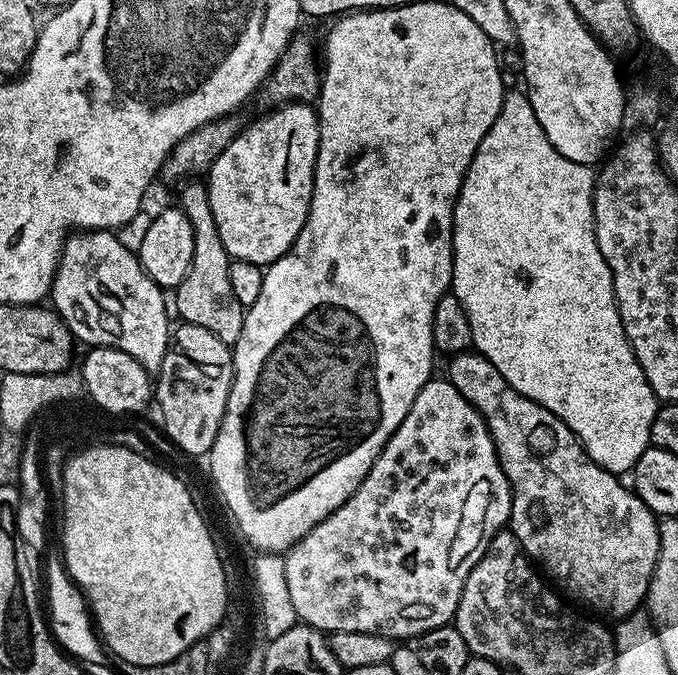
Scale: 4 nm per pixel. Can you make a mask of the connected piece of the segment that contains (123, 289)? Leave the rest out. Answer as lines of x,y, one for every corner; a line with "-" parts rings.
80,230
64,241
64,249
52,283
50,304
79,343
81,340
84,346
122,350
130,354
130,358
142,362
148,373
156,374
166,358
170,343
170,321
166,314
164,294
165,289
159,288
144,273
139,255
126,250
115,231

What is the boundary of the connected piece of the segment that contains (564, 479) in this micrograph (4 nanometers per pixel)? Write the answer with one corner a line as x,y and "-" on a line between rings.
469,350
467,352
455,353
449,360
452,361
448,364
448,372
446,372
447,380
458,390
458,394
462,394
462,398
466,398
480,411
492,435
492,441
498,454
498,462
506,474
508,485
512,487
510,531
516,536
516,540
519,542
521,550
524,551
524,555
532,561
533,565
539,566
547,573
551,583
569,601
577,600
578,603
585,604
586,607
593,608
596,612
605,612
608,616
616,616
615,618
623,618
637,611
645,603
645,596
651,584
651,576
654,574
655,564
659,560
660,520
658,517
651,512
646,506
646,502
642,502
642,498
636,495
635,491
625,481
625,485
620,481
623,479
617,478
613,473
607,472
606,469
598,466
585,454
584,448
578,442
575,434
568,429
566,422
562,422
557,416
550,414
550,410
546,410
538,402
534,402
530,398
518,394
518,390
514,390
514,386
510,386
510,382
506,382
506,378
502,378
502,374
498,374
498,370
494,370
494,366
490,366
490,362
485,356
480,355
475,350

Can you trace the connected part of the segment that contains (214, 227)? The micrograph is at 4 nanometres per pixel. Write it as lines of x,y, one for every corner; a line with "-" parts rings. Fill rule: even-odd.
192,178
184,186
178,206
184,211
186,218
190,218
190,226
194,230
194,258
186,278
174,289
179,319
185,324
202,326
202,330
210,330
210,334
217,336
222,343
235,346
242,334
246,310
240,305
238,298
234,298
234,290
230,286
230,257
226,246
222,246
218,222
214,222
214,210
210,210
208,185

